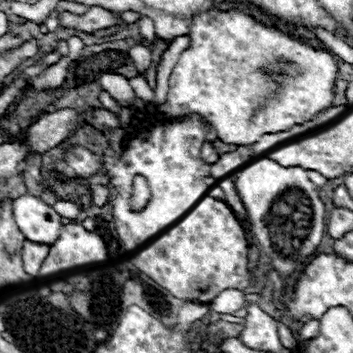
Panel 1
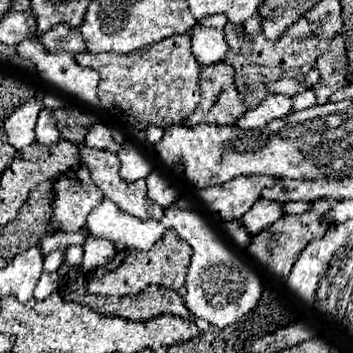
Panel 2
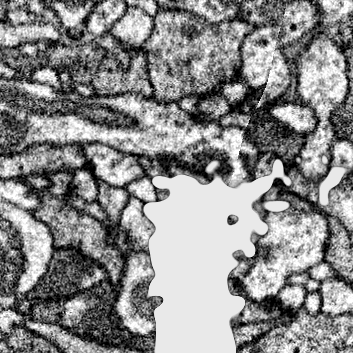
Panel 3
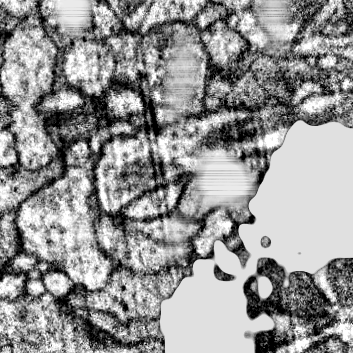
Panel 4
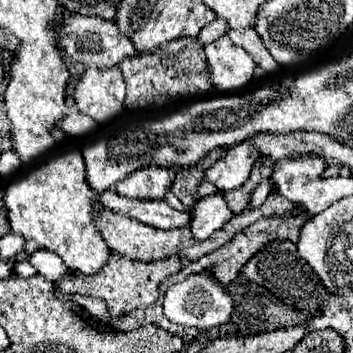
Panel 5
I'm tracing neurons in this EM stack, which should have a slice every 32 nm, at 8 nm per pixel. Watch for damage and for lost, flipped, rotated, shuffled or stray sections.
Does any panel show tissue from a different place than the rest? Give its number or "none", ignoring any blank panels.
1

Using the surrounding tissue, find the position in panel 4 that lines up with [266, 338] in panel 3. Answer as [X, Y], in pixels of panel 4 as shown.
[84, 326]

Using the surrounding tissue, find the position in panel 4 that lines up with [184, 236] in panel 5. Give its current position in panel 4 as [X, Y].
[189, 249]

